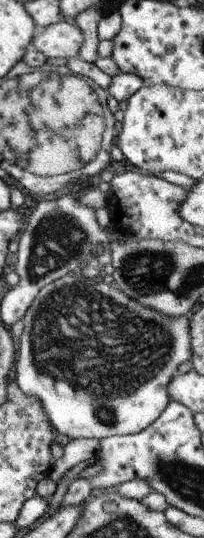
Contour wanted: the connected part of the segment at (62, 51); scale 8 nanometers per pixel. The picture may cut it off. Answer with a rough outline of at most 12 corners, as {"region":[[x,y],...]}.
{"region":[[68,21],[47,26],[31,48],[47,58],[79,56],[80,27]]}

